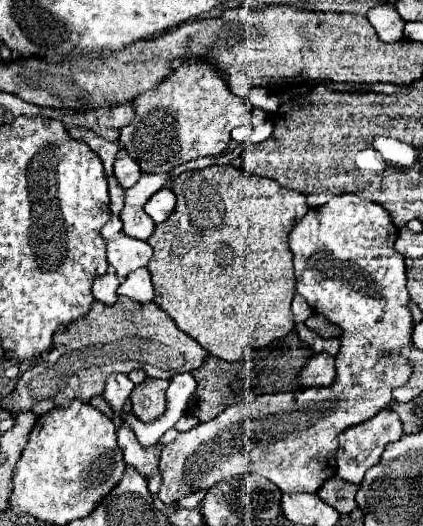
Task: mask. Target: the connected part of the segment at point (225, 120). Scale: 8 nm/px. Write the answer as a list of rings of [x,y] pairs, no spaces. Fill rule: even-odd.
[[[204,58],[182,62],[164,84],[140,94],[132,104],[136,116],[122,128],[120,142],[146,174],[164,174],[200,156],[222,154],[230,144],[230,130],[250,120],[250,102],[232,94],[222,72]]]

